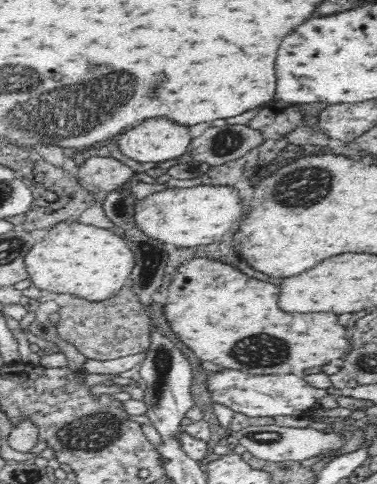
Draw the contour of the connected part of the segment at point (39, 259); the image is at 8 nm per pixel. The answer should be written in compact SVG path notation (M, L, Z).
M58 224L56 228L48 231L42 242L35 242L34 246L23 258L25 269L29 274L29 280L40 291L50 294L69 294L92 302L109 300L114 297L124 283L129 279L135 266L134 253L129 249L125 239L117 233L112 233L104 228L96 226L85 226L84 224Z

